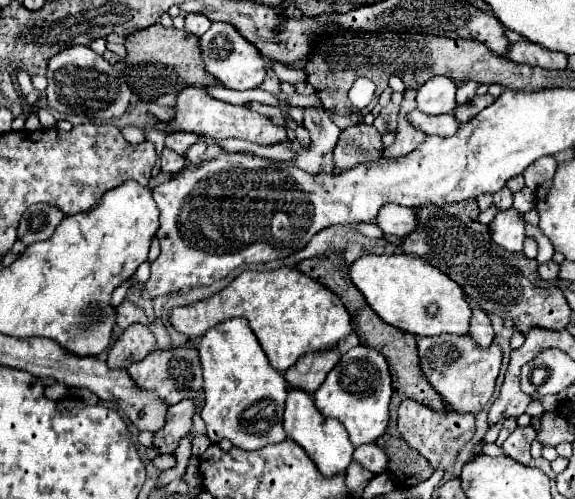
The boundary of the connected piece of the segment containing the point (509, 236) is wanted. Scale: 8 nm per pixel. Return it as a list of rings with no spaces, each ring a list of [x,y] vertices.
[[[508,208],[494,218],[494,242],[510,252],[520,252],[526,238],[526,224],[516,208]]]

